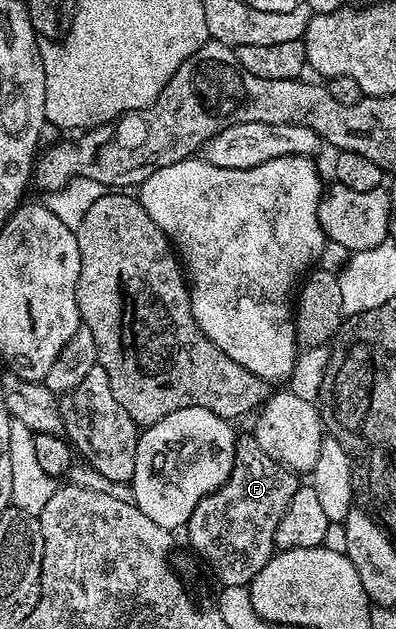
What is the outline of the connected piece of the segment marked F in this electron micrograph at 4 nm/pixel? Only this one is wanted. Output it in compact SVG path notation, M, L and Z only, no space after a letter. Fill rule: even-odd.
M251 435L237 443L237 462L231 475L215 490L202 496L189 517L189 541L202 559L213 568L222 586L248 587L275 554L275 527L299 488L298 474L280 465Z

